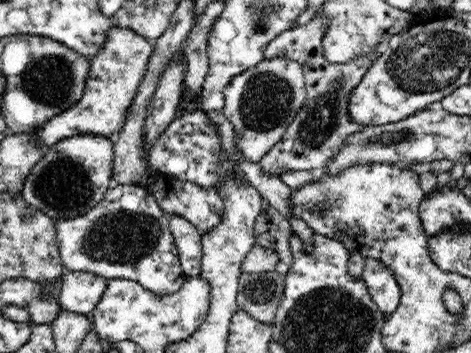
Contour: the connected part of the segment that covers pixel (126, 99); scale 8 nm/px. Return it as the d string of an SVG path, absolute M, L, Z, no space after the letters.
M112 27L106 42L95 56L89 58L90 72L82 97L69 110L49 118L45 124L33 132L41 149L47 151L51 146L79 134L95 134L113 138L122 128L139 85L145 77L146 68L154 43L130 29Z

